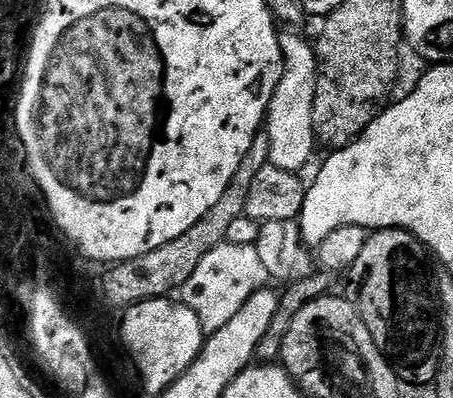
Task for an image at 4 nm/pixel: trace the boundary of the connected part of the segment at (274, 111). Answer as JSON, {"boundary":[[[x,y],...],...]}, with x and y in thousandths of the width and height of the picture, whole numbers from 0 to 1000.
{"boundary":[[[627,75],[618,80],[618,123],[623,126],[623,146],[627,148],[627,183],[623,196],[614,206],[614,226],[605,226],[605,246],[596,256],[592,269],[592,289],[587,294],[587,329],[596,347],[596,387],[592,399],[605,420],[614,427],[631,427],[656,437],[669,435],[669,422],[678,417],[689,402],[689,389],[695,387],[698,372],[702,374],[702,354],[698,347],[698,329],[693,327],[693,246],[698,244],[698,229],[702,226],[702,186],[706,183],[706,158],[698,153],[698,123],[687,108],[678,111],[667,93],[660,90],[660,78],[653,75]]]}

